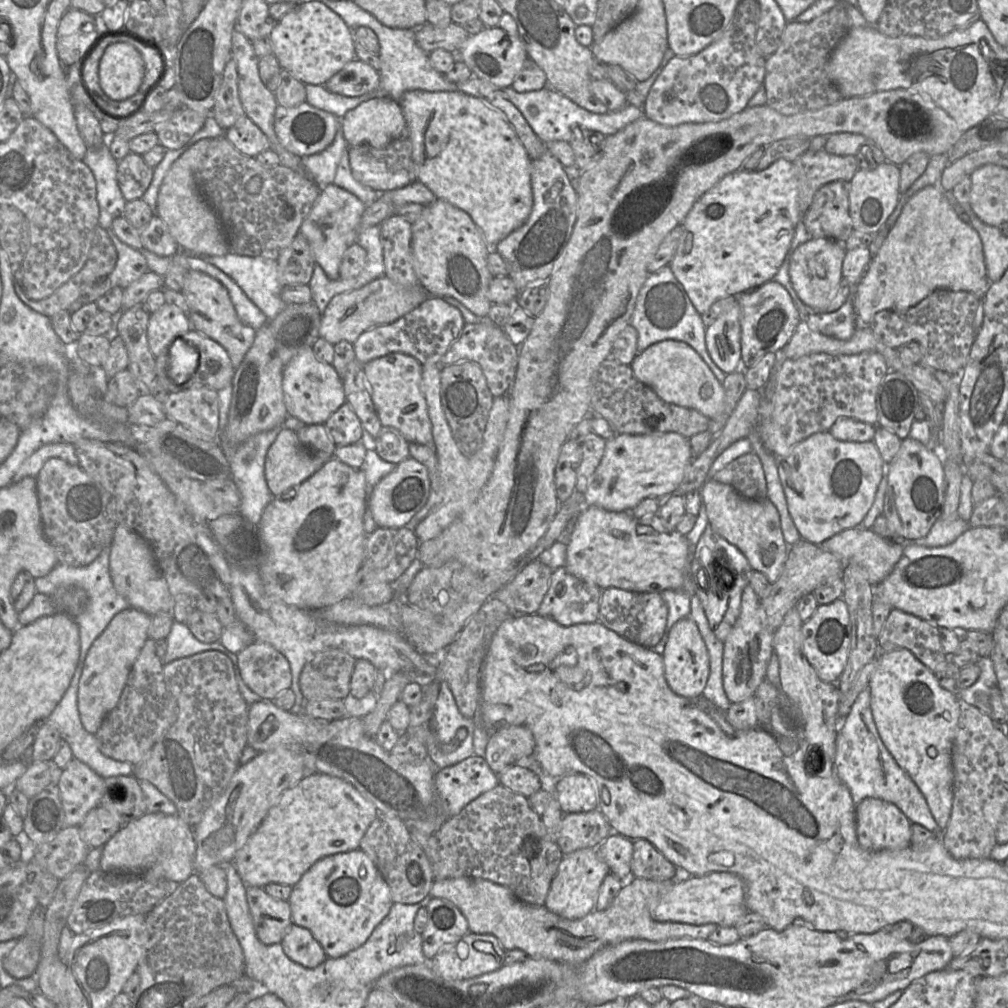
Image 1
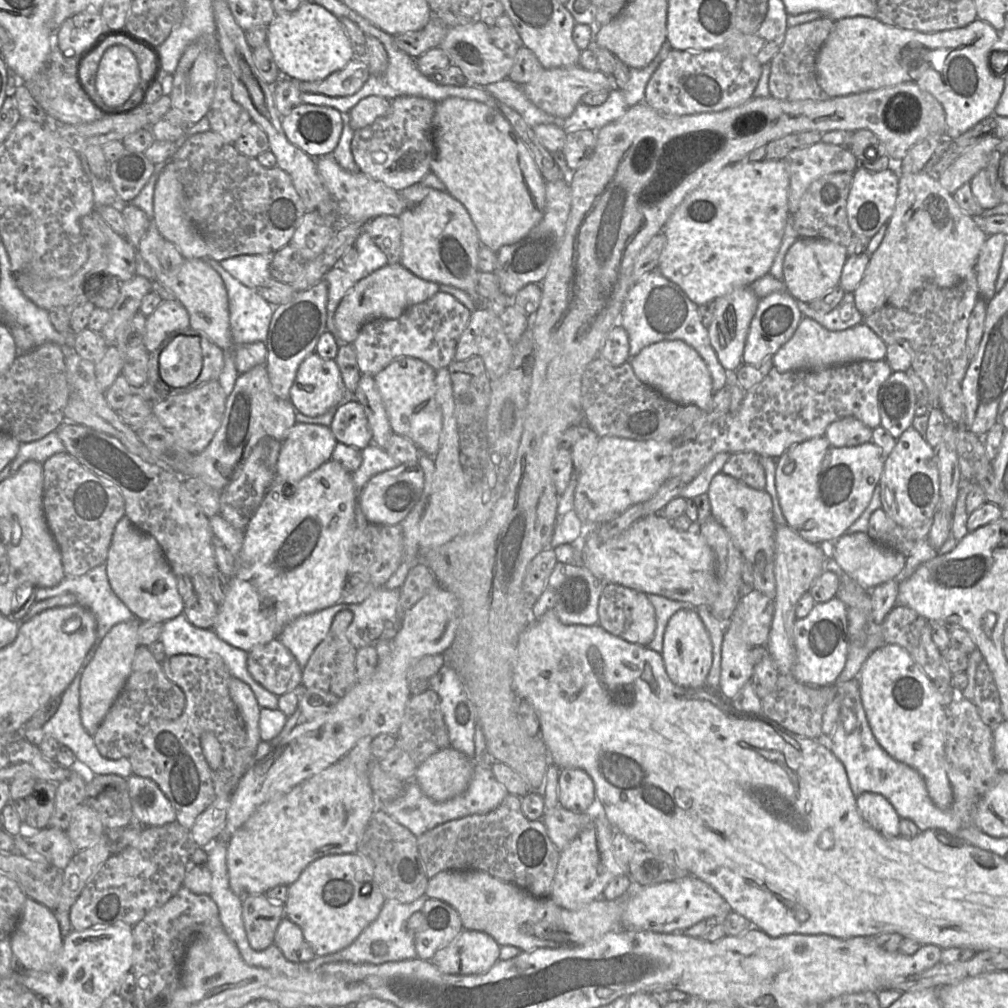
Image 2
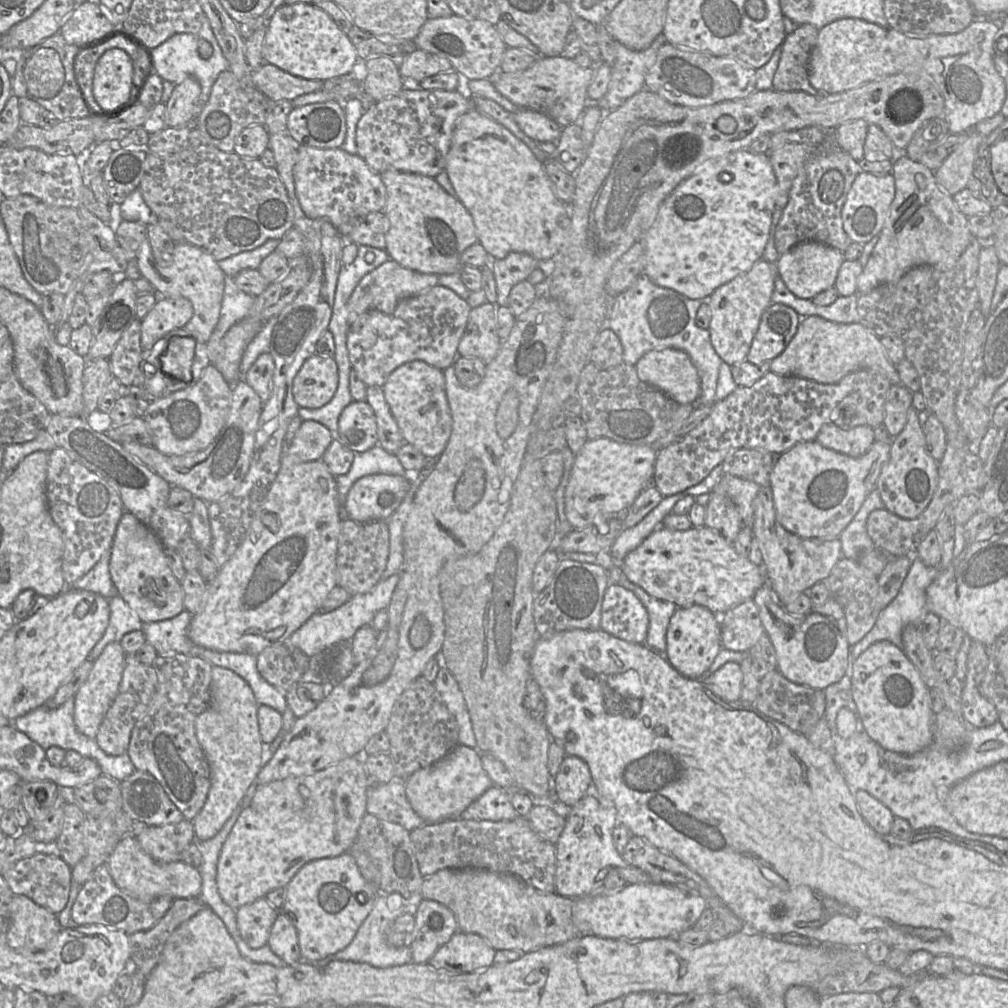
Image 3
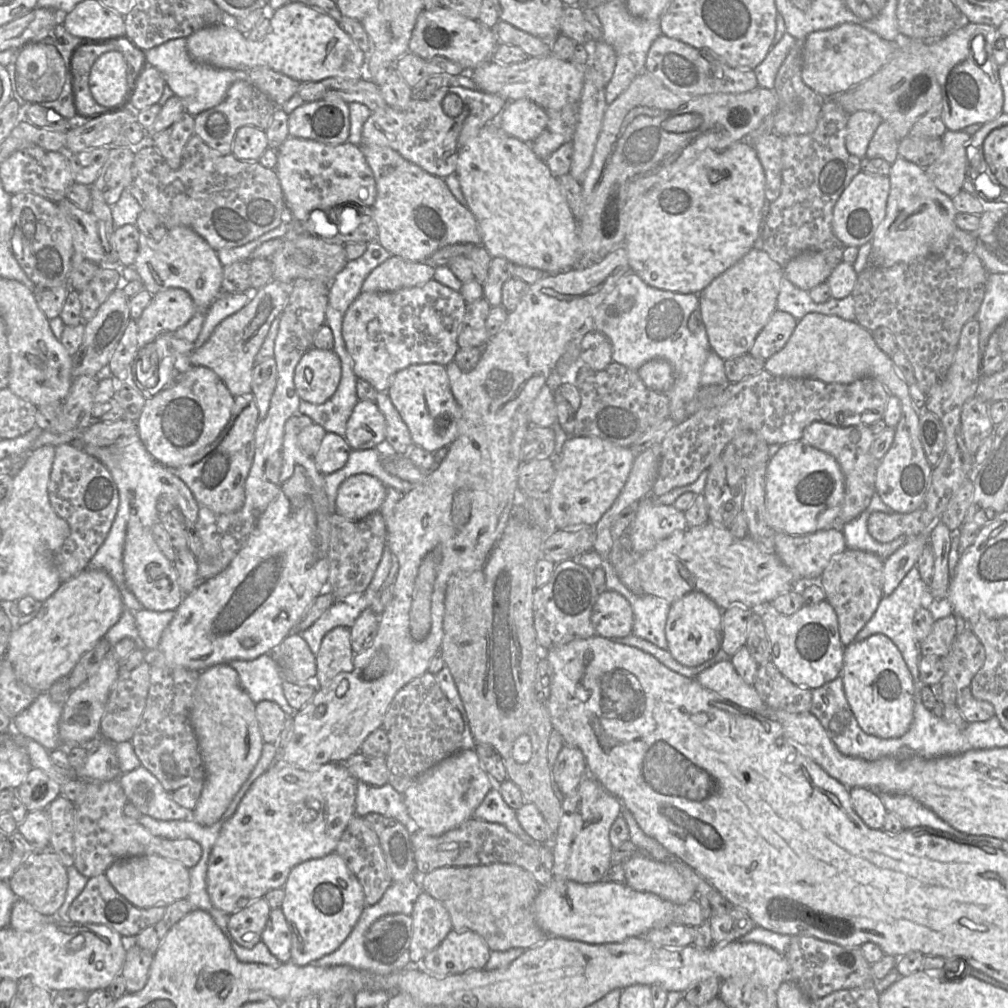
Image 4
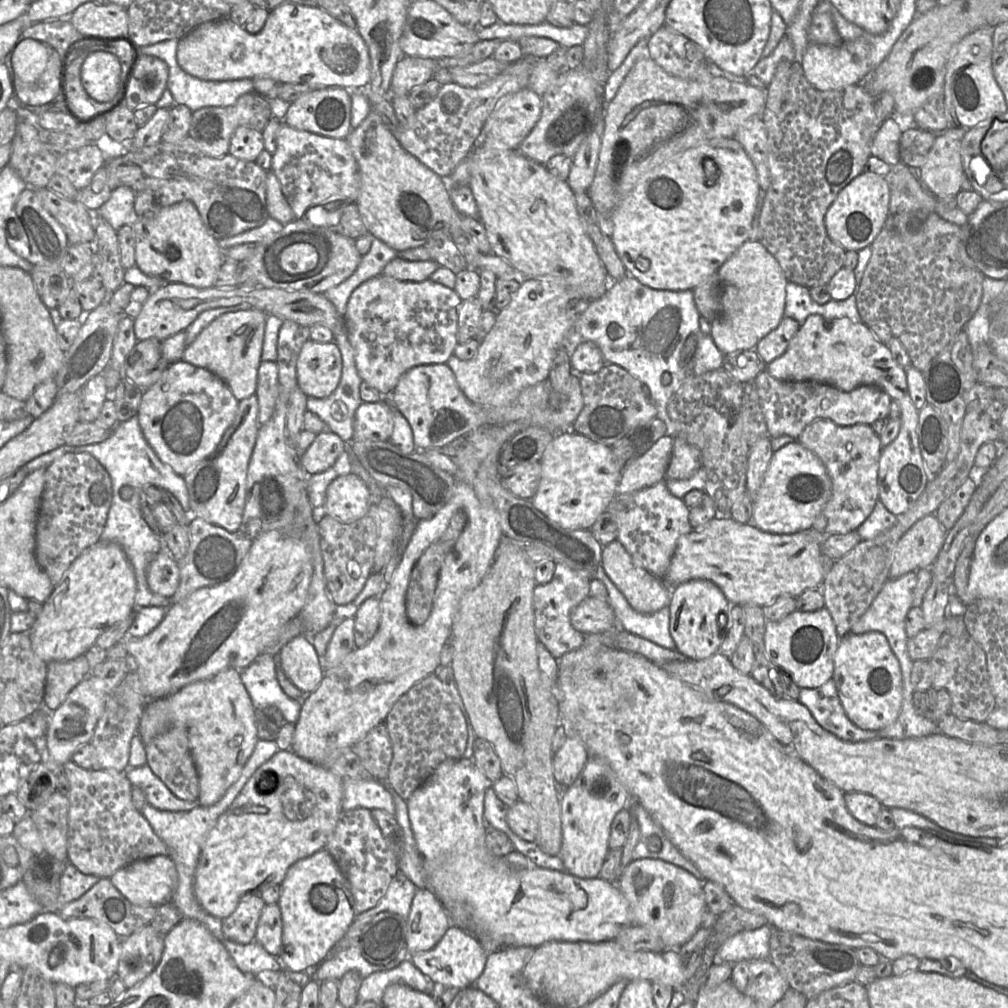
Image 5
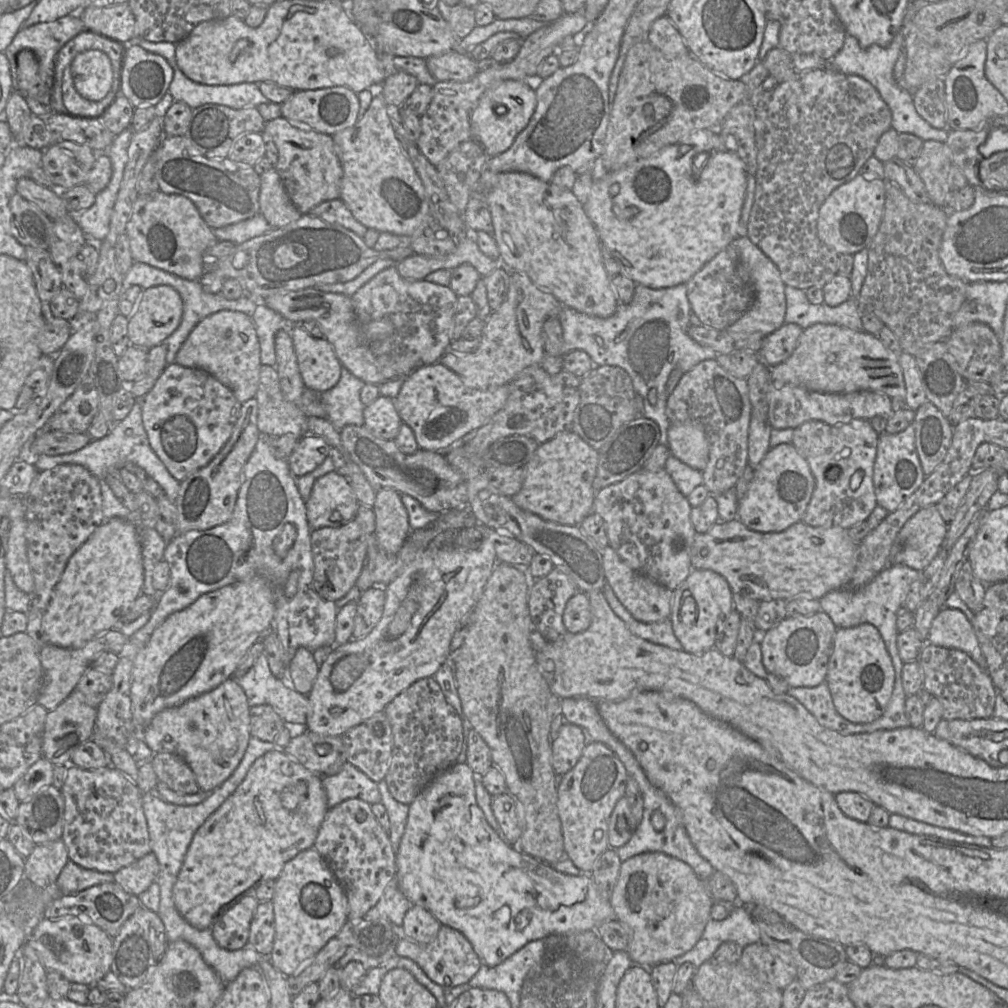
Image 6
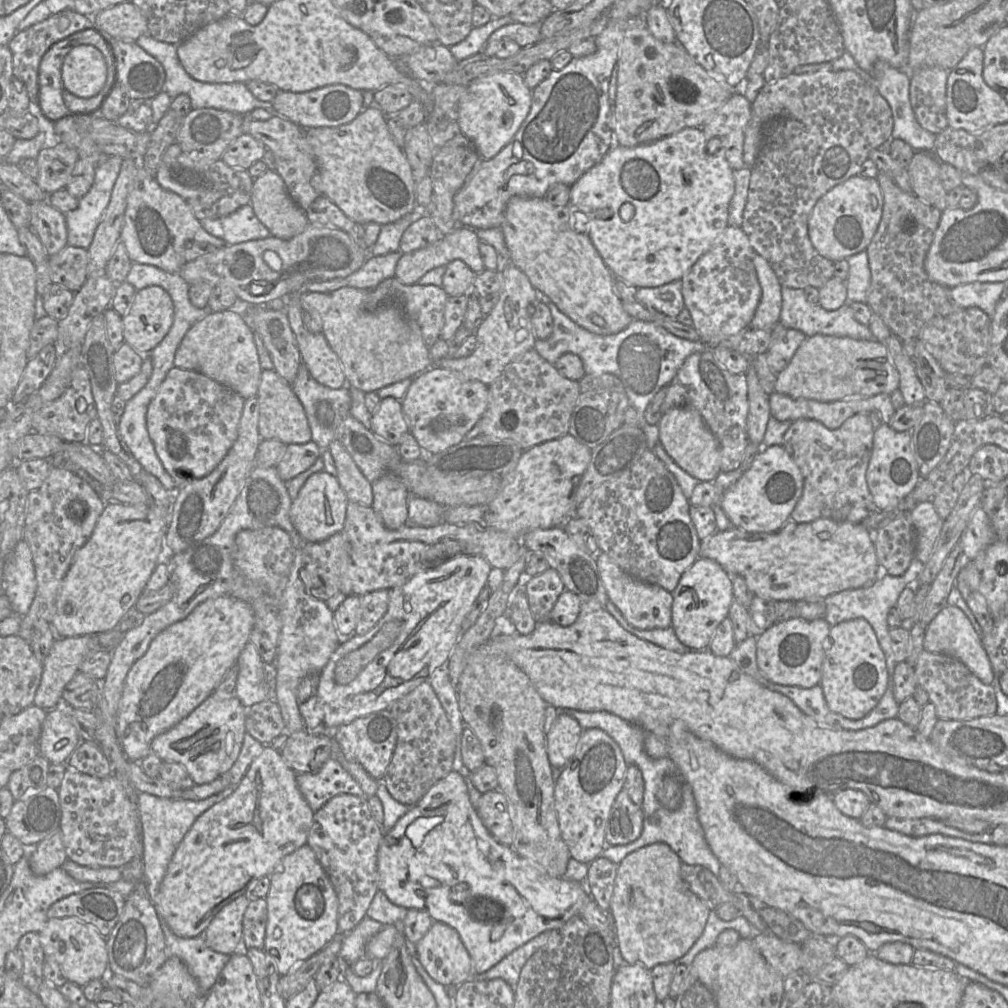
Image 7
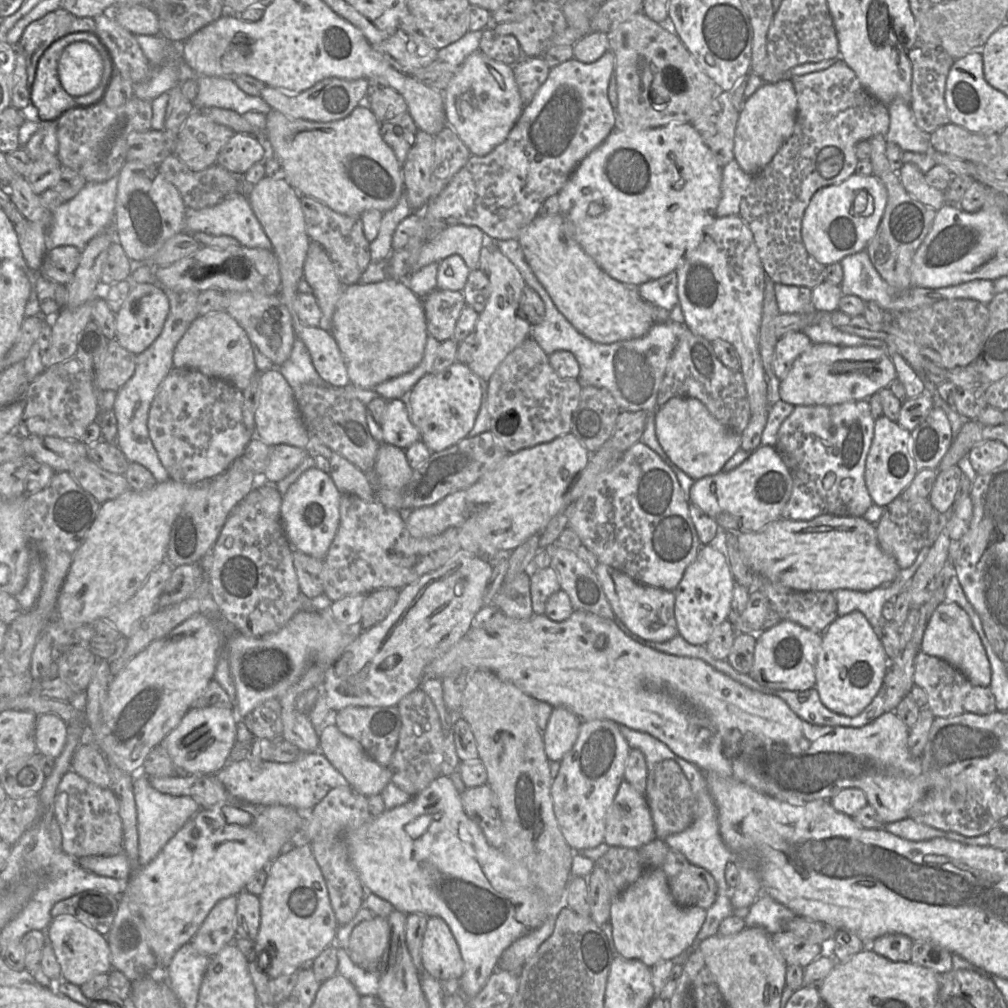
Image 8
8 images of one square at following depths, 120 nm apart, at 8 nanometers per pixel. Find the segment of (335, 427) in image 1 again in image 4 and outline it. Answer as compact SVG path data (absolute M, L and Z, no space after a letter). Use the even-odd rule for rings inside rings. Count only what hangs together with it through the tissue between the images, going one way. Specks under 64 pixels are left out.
M358 400L344 435L351 450L376 448L385 441L386 422L374 401Z

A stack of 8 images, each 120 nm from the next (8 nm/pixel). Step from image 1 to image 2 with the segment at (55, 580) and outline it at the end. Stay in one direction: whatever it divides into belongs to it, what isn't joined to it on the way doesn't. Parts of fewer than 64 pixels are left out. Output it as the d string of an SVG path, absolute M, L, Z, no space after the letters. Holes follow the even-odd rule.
M100 564L81 576L66 576L56 586L49 588L38 588L35 601L45 600L50 597L61 595L64 593L74 594L77 598L77 604L88 609L96 620L96 639L93 646L85 656L82 668L88 666L92 660L102 639L110 631L110 629L121 622L127 622L135 618L135 615L129 608L117 597L113 592L106 572L106 564Z

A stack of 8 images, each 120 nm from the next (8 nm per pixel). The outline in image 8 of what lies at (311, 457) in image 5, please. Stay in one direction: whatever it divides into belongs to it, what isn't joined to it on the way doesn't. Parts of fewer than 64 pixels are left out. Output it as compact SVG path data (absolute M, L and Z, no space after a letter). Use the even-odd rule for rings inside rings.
M287 444L272 446L262 480L265 480L266 483L279 482L294 471L308 455L307 449Z

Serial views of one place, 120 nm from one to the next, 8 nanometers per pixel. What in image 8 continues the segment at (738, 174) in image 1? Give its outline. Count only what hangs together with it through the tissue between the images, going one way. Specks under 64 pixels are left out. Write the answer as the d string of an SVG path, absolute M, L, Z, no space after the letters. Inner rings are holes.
M679 122L662 127L648 129L621 129L616 127L606 140L591 151L576 167L570 178L557 194L560 214L573 226L573 237L582 249L613 279L631 287L658 279L676 269L694 249L698 247L704 229L712 224L721 196L722 167L704 143L700 134L691 123Z

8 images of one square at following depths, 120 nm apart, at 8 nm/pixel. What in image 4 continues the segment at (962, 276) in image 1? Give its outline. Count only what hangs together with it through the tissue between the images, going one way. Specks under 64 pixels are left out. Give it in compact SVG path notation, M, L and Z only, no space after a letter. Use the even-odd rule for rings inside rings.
M901 156L891 164L889 179L886 215L871 240L868 266L888 268L943 253L958 228L955 224L958 212L952 199L935 187L925 169Z

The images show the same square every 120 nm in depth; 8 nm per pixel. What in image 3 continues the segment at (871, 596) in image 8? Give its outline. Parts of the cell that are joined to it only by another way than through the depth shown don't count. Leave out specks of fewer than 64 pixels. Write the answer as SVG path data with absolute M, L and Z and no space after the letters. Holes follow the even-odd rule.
M912 557L911 566L907 576L896 597L883 608L871 630L857 643L850 647L849 652L849 671L852 663L873 643L888 640L900 649L903 649L902 631L909 624L921 624L926 610L926 590L930 584L940 574L940 568L937 566L928 567L917 557Z

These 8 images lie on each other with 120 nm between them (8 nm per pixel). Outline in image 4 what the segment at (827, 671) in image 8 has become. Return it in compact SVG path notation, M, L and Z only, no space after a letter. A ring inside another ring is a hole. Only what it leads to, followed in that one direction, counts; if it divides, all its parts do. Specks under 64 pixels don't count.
M873 634L847 645L841 675L846 699L866 734L891 739L908 731L914 717L914 681L902 654L886 635Z

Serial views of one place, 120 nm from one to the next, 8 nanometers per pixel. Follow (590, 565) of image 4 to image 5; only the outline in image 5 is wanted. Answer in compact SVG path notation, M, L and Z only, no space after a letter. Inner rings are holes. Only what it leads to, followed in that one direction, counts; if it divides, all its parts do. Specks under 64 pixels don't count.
M599 564L592 574L603 582L608 593L608 603L612 607L621 629L649 640L667 649L676 649L669 632L669 606L664 606L652 614L642 614L635 611L627 602L624 595L611 581Z

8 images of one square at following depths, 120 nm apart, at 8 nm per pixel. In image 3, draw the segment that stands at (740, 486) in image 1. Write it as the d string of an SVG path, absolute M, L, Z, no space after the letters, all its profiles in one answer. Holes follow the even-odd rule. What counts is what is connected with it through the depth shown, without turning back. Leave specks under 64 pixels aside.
M736 449L722 462L723 472L768 487L771 471L780 455L758 449Z

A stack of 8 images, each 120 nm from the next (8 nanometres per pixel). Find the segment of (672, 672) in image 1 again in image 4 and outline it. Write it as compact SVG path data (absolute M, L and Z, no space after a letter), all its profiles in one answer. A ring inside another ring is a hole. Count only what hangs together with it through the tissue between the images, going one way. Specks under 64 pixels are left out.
M700 591L689 592L671 604L665 625L665 636L667 650L677 662L694 667L715 656L720 649L722 612L722 609Z

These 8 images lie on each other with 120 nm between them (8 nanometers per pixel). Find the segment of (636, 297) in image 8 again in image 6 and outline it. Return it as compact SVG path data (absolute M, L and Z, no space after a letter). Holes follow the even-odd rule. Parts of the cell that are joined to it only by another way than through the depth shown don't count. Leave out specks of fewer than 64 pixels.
M504 172L497 175L496 184L488 193L485 204L491 213L493 237L499 249L499 262L501 265L506 267L510 272L520 272L527 275L539 289L551 293L565 307L600 318L607 318L615 313L619 301L617 299L615 290L608 279L608 275L603 264L601 255L601 241L593 223L587 216L583 205L580 203L572 190L560 188L559 186L550 182L544 182L528 173Z

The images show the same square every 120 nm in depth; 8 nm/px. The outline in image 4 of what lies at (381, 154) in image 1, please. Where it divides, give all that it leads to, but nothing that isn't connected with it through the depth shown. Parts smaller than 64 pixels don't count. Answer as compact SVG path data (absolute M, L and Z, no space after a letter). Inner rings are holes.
M459 85L443 87L438 89L429 99L411 99L404 110L396 110L387 106L372 112L363 125L361 144L359 146L389 147L429 174L444 179L448 175L455 173L458 153L461 147L483 126L489 124L495 116L501 114L507 102L505 98L499 95L479 89L472 90Z

